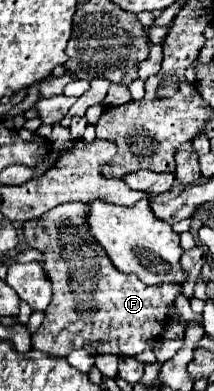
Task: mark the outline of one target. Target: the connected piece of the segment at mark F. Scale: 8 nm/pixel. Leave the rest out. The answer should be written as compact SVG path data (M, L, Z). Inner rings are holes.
M67 202L41 216L43 228L35 220L23 226L27 244L45 254L43 268L53 284L53 300L41 328L31 336L31 346L53 356L67 356L75 348L85 348L93 356L137 356L149 340L161 336L167 306L181 294L181 288L175 284L147 286L137 276L117 272L103 248L87 236L83 212L87 212L83 202Z

